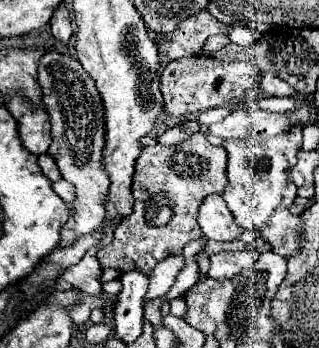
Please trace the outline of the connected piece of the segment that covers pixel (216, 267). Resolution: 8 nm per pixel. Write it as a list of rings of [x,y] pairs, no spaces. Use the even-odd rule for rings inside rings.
[[[253,250],[219,252],[219,254],[211,256],[211,268],[207,274],[217,280],[227,280],[227,278],[251,268],[251,264],[255,264],[257,258],[259,258],[259,252],[253,252]]]

